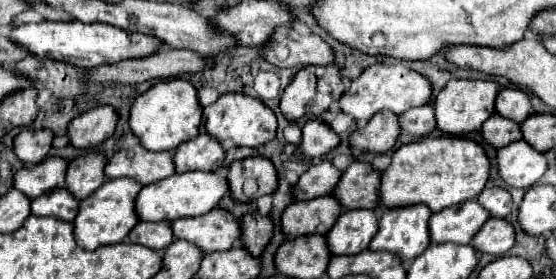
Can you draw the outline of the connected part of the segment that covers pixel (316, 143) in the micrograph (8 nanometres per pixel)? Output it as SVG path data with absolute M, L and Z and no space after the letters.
M307 120L303 126L303 136L297 146L297 154L303 158L319 158L327 156L333 148L337 148L339 136L321 120Z

